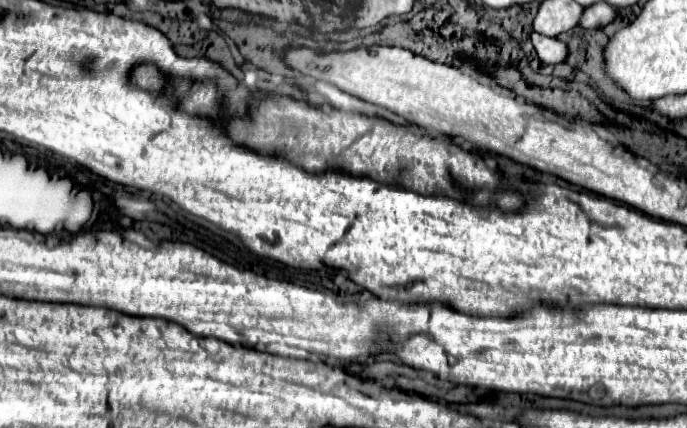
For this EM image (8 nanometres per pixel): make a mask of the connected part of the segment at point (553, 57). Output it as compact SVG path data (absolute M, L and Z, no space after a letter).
M530 33L530 39L532 39L532 45L534 45L534 49L544 65L554 65L554 63L564 61L566 45L562 41L552 39L552 37L544 37L538 33Z

